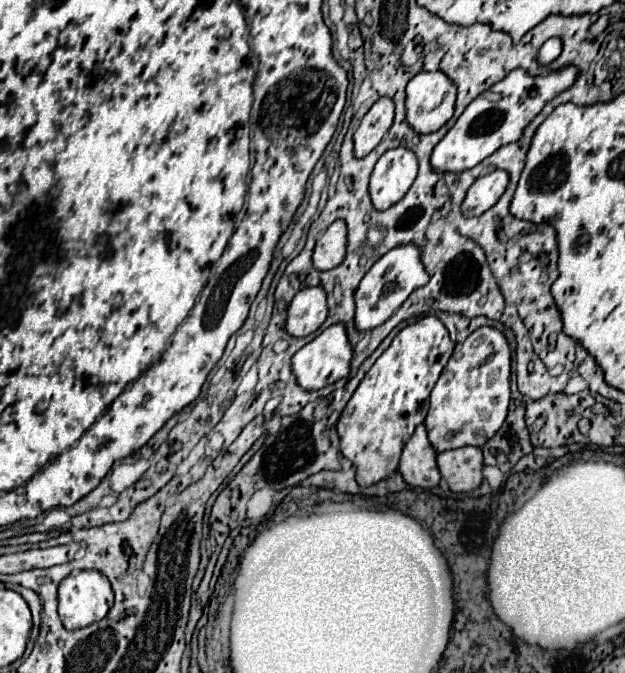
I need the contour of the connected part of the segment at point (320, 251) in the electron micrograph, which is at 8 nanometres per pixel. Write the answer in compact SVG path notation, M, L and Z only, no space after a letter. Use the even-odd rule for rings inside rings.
M336 220L318 238L312 260L318 270L332 270L344 262L344 256L346 256L346 224L344 220Z

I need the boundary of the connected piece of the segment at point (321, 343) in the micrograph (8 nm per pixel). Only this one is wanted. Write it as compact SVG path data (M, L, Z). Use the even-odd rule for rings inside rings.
M332 324L328 326L320 336L316 336L312 342L302 346L292 360L292 370L296 374L298 384L304 390L320 390L328 384L334 384L342 378L348 376L350 372L350 362L352 362L354 350L350 346L350 340L346 336L346 328L342 324Z

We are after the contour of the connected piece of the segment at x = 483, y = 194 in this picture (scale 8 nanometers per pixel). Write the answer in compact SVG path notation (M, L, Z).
M492 170L490 174L480 176L480 180L476 180L466 194L466 200L462 204L464 216L480 216L488 208L492 208L504 194L506 186L508 172L504 170Z

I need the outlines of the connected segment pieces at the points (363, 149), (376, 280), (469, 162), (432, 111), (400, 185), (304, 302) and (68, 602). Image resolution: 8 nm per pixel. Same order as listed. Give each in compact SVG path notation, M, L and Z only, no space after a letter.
M380 98L368 114L362 118L360 126L354 132L354 154L356 158L368 156L380 140L386 136L394 122L394 102L390 98Z
M410 242L410 244L402 244L392 248L390 252L386 252L362 278L358 292L354 294L354 302L356 302L356 328L360 332L368 332L380 324L384 324L402 304L404 300L410 296L410 292L414 292L416 288L424 286L428 282L428 272L422 264L422 250Z
M568 64L560 70L552 70L546 76L528 76L524 70L512 70L510 74L506 74L506 78L484 90L474 102L468 104L458 122L434 148L430 158L432 168L436 172L462 172L480 164L500 146L518 142L524 134L524 128L538 116L538 112L554 96L572 88L578 76L580 70L574 64Z
M420 72L406 86L406 120L418 134L442 128L454 114L456 84L444 72Z
M404 146L380 156L370 176L370 196L376 210L386 210L404 198L418 172L416 154Z
M322 286L300 290L288 306L286 330L288 334L302 338L316 332L328 316L326 292Z
M82 570L60 582L58 614L66 630L78 630L100 622L112 608L112 600L108 578L96 570Z

